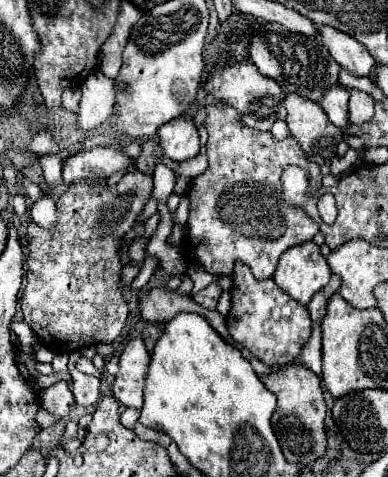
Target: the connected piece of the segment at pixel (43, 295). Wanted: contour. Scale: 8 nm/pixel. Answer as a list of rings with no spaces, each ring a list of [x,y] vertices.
[[[127,172],[111,190],[99,182],[75,182],[57,200],[57,226],[47,230],[35,222],[27,224],[27,288],[21,296],[21,308],[25,322],[35,336],[53,352],[75,352],[83,346],[109,344],[127,322],[127,302],[121,290],[121,244],[125,234],[133,228],[133,222],[141,214],[153,190],[151,176],[141,172]]]

